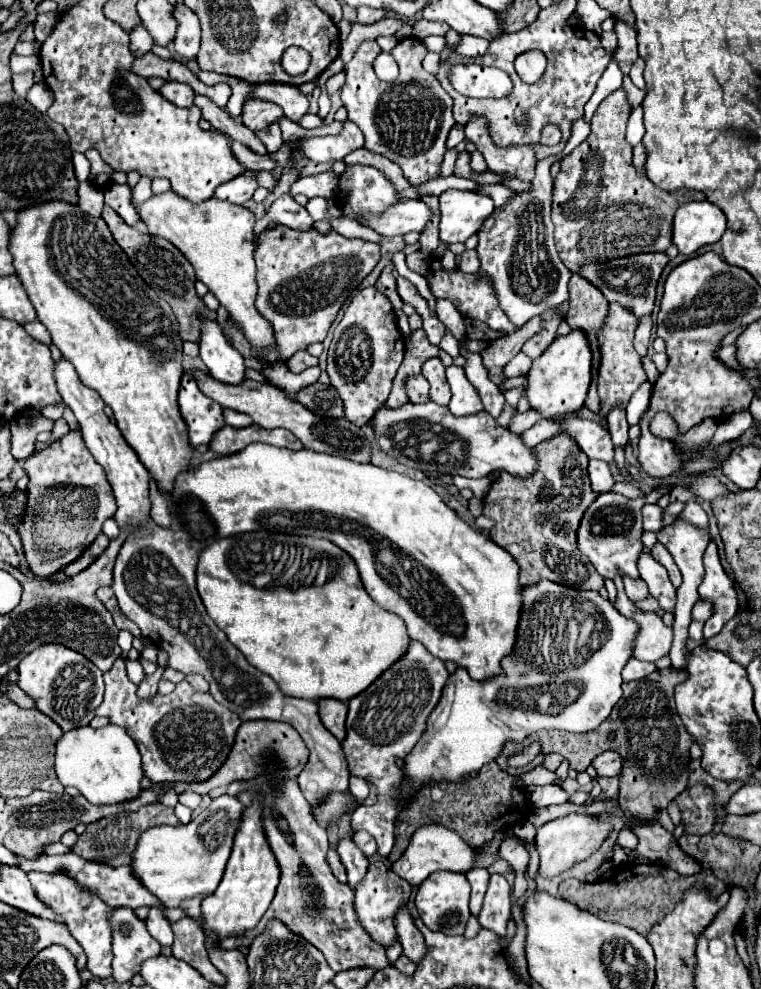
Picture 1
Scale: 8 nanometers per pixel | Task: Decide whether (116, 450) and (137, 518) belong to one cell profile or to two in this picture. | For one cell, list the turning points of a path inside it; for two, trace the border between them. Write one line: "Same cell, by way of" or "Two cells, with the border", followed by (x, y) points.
Same cell, by way of (118, 483)

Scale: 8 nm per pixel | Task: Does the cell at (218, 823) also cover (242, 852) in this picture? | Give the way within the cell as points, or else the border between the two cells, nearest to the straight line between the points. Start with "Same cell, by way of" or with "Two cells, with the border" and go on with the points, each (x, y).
Two cells, with the border (202, 921), (202, 915), (200, 915), (201, 902), (205, 896), (216, 892), (223, 879), (227, 862), (231, 857), (235, 834), (240, 830), (245, 808)

